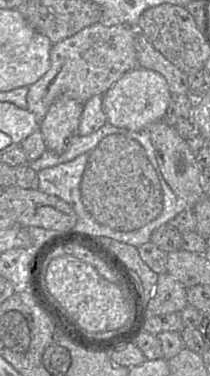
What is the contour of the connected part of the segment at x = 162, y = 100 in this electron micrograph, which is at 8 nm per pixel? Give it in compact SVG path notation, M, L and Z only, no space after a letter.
M136 67L125 73L103 94L102 110L107 117L107 122L113 126L140 131L159 120L164 120L170 97L167 81L161 74Z

